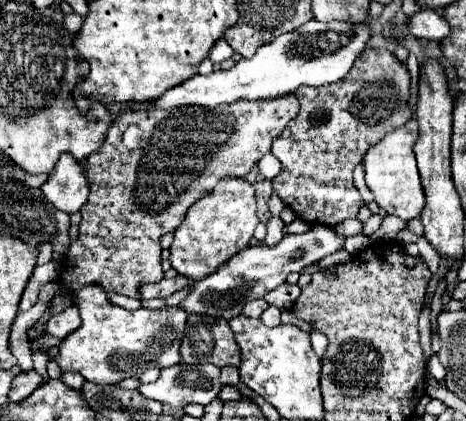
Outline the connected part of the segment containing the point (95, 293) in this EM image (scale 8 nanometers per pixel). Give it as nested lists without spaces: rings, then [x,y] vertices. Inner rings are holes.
[[[96,282],[82,286],[72,298],[80,308],[82,326],[68,334],[58,346],[54,362],[62,372],[78,372],[94,384],[116,384],[124,378],[138,378],[152,364],[166,368],[180,362],[180,344],[188,316],[184,308],[126,310],[114,306]]]

